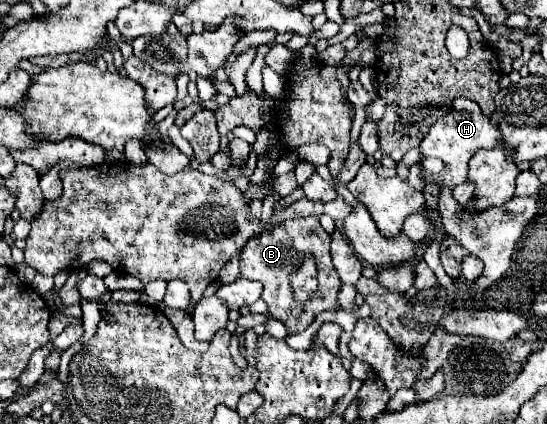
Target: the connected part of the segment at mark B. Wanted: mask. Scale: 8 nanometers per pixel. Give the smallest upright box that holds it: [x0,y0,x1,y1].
[240,218,342,334]

